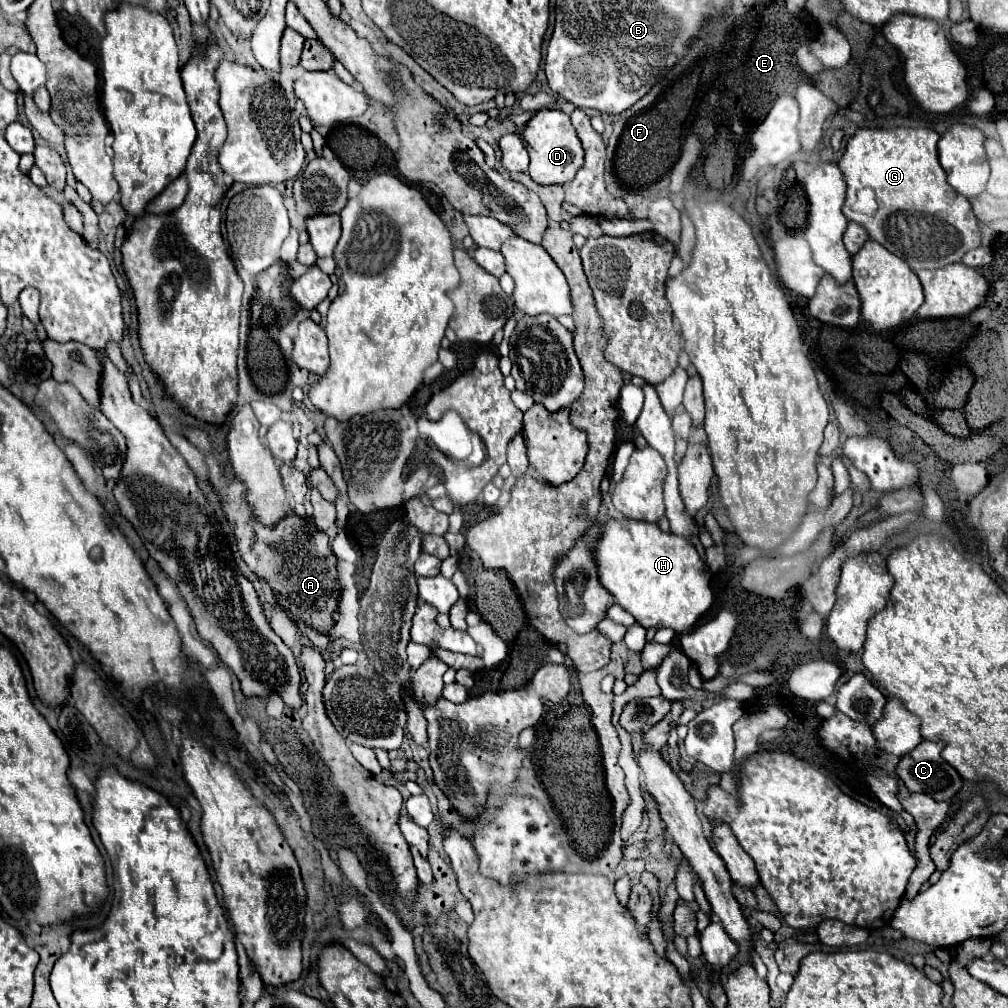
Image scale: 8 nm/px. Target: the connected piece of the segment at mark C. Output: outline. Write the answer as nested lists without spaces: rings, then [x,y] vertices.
[[[920,741],[920,747],[900,759],[896,773],[910,791],[928,793],[936,801],[944,801],[952,799],[962,787],[962,777],[940,757],[942,747],[942,741]]]

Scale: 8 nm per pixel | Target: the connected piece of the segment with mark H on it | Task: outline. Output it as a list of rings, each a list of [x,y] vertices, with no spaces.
[[[632,519],[606,521],[602,537],[596,543],[596,561],[602,585],[616,597],[616,603],[622,605],[628,613],[632,613],[634,619],[646,629],[670,627],[676,633],[690,631],[714,603],[714,593],[710,587],[710,571],[706,563],[700,559],[696,547],[674,533],[660,531],[656,523],[632,521]]]

